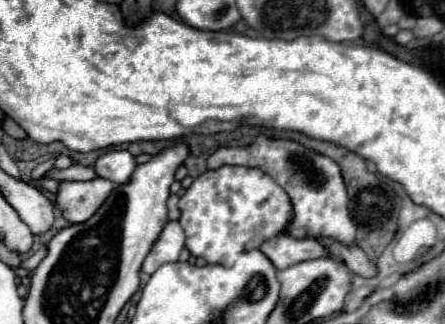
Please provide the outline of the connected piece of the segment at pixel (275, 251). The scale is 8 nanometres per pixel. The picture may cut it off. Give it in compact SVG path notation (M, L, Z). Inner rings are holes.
M276 235L260 245L260 251L268 255L276 269L286 269L302 261L330 255L330 251L316 239L294 239L290 235Z

